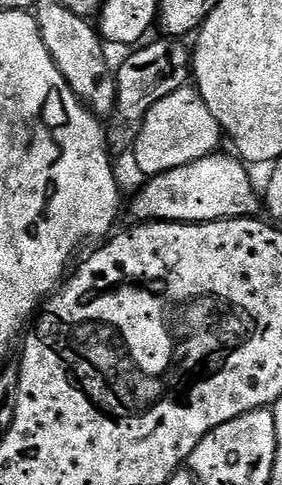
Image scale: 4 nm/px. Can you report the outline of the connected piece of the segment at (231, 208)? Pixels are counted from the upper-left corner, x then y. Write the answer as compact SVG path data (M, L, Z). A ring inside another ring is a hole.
M208 154L191 164L152 175L134 196L133 203L128 203L127 210L137 217L134 219L138 223L218 222L224 218L254 217L263 206L258 187L256 190L249 179L250 167L240 157L229 154Z

